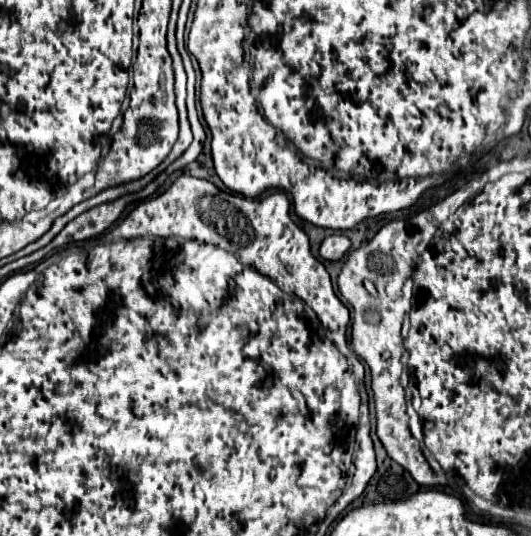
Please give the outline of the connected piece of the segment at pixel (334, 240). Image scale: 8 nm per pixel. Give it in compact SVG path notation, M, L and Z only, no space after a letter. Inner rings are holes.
M344 234L328 236L320 246L320 256L326 260L342 260L350 252L352 242Z

